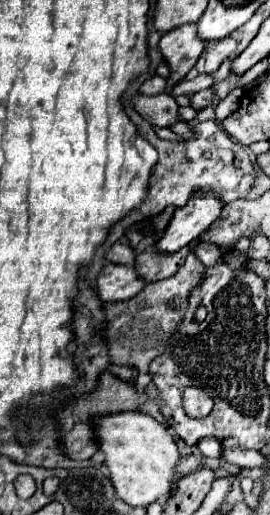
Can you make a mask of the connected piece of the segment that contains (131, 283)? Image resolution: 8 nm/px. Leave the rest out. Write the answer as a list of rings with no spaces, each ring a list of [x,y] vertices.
[[[108,264],[98,276],[98,294],[104,302],[120,302],[130,300],[142,288],[146,288],[146,280],[134,272],[134,266],[120,266],[120,264]]]

